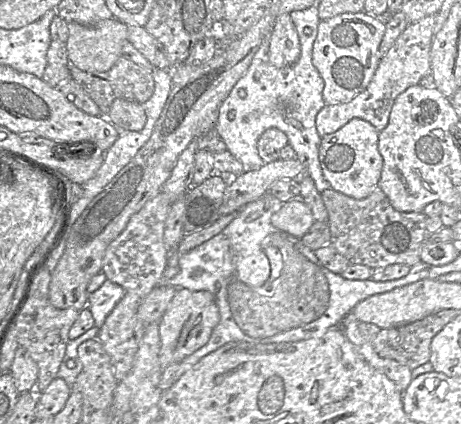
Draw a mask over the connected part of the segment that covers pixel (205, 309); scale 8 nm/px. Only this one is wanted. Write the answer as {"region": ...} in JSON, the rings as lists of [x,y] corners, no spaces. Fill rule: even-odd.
{"region":[[[176,288],[175,295],[168,304],[159,323],[159,363],[161,369],[164,370],[172,363],[180,363],[205,345],[219,320],[219,310],[211,292]]]}

